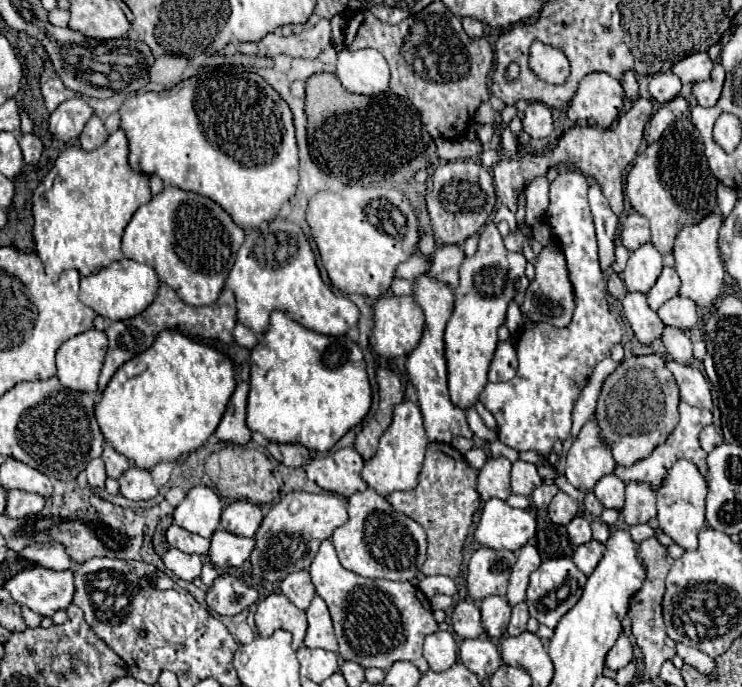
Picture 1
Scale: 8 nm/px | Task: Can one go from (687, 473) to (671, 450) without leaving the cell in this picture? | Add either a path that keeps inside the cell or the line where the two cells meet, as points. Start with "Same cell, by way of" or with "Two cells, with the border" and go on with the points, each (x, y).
Two cells, with the border (662, 485), (673, 464), (684, 459), (693, 462), (704, 476), (704, 479), (707, 480)

